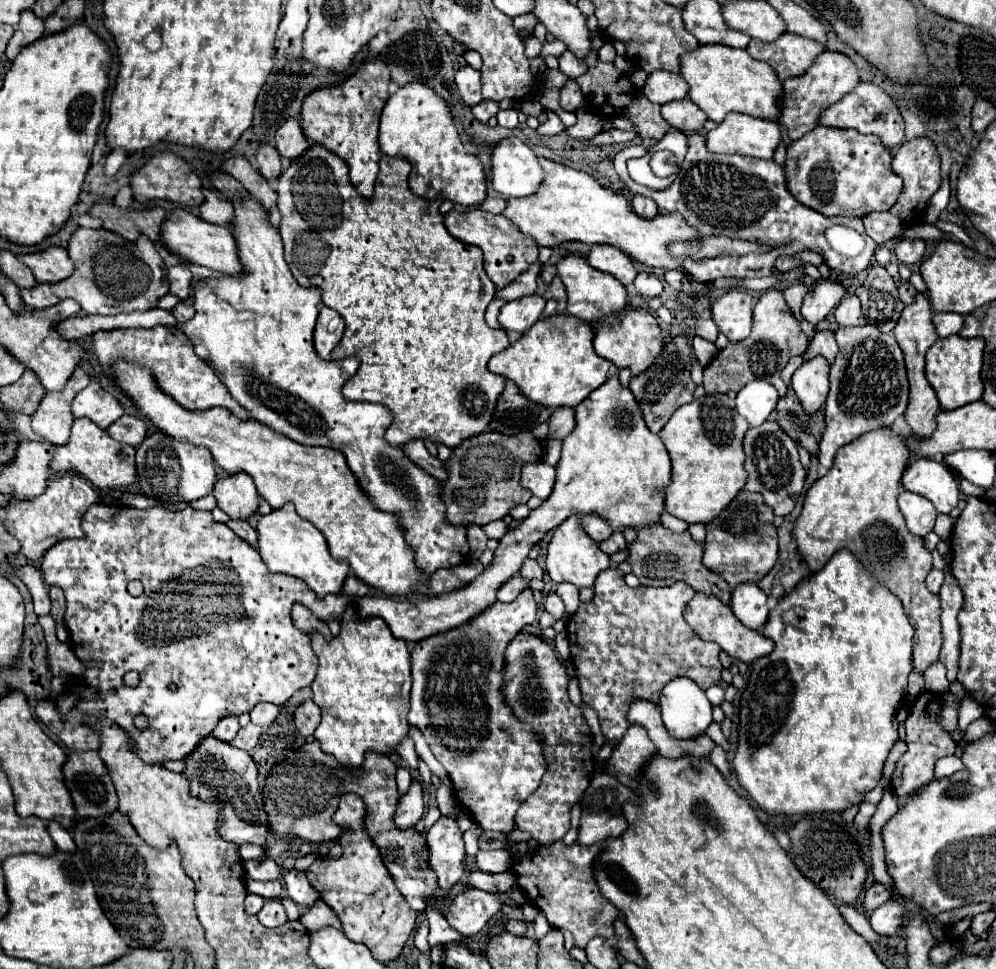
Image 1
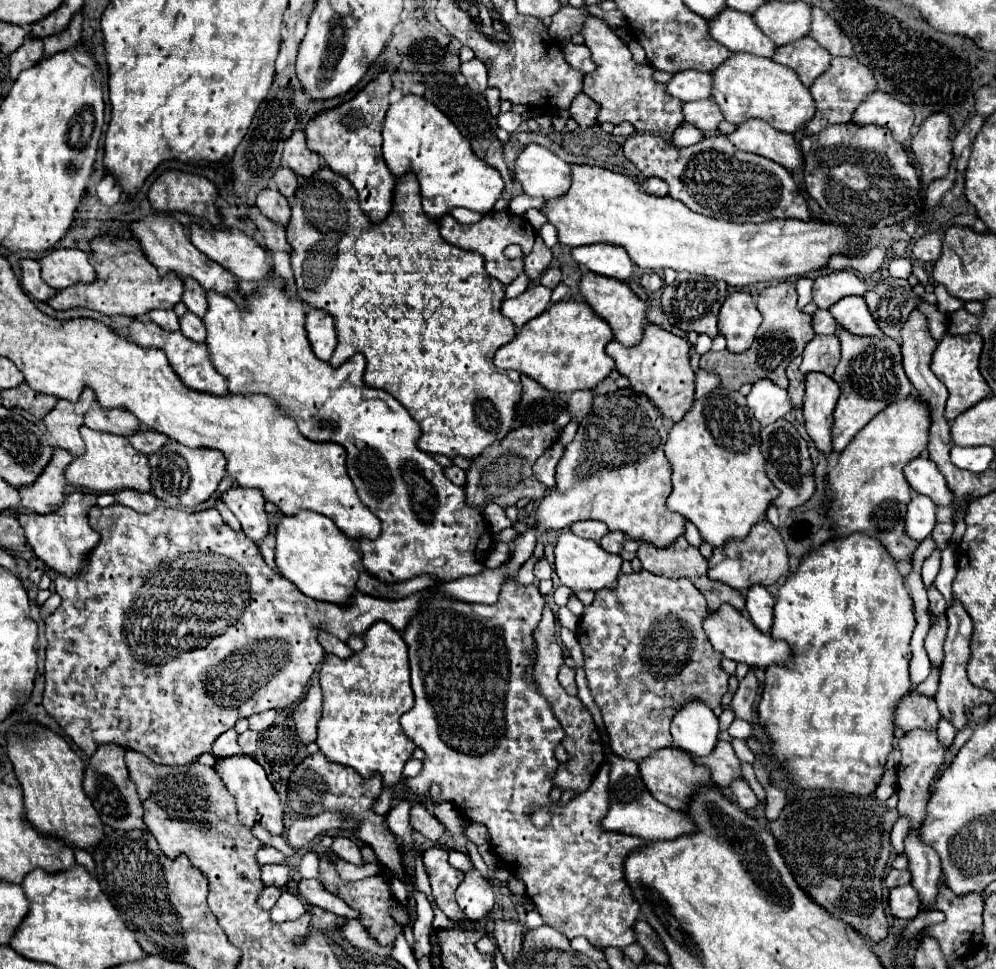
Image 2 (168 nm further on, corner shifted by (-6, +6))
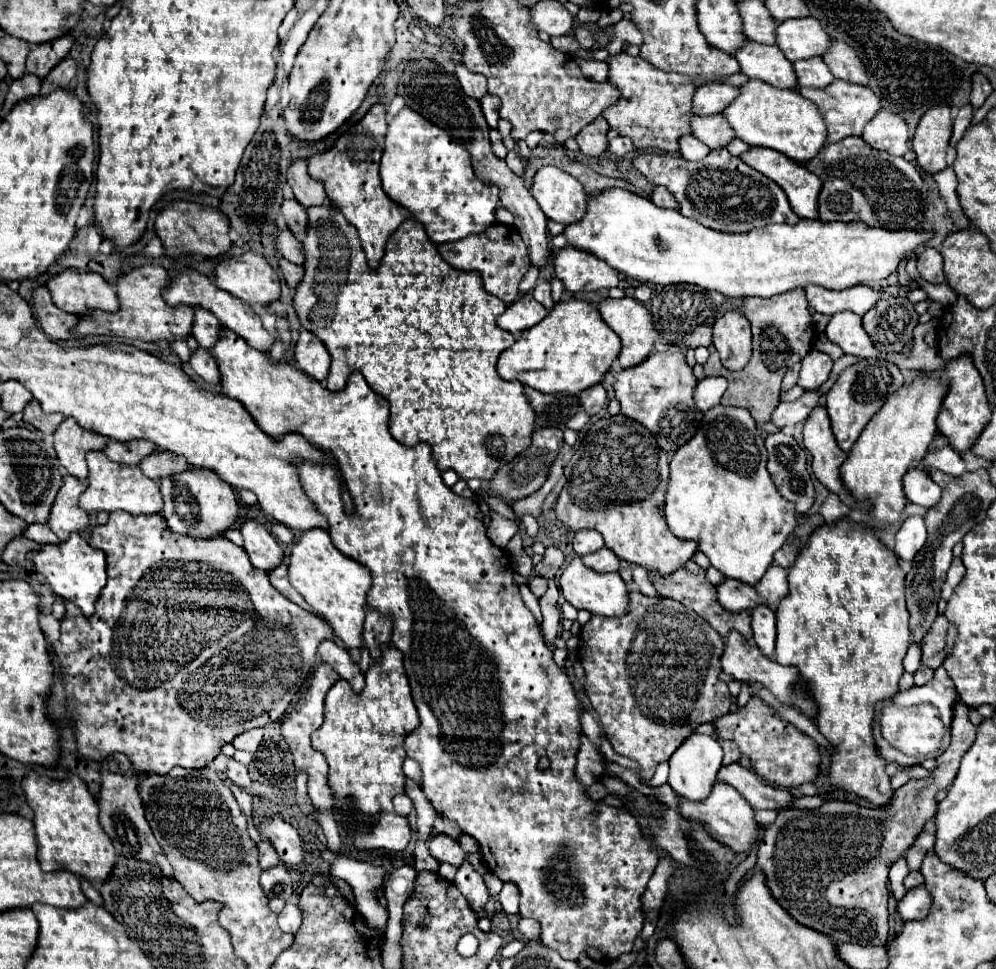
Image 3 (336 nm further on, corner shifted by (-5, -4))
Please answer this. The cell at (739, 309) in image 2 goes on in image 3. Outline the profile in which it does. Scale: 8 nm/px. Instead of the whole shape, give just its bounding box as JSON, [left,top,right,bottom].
[712,310,752,370]

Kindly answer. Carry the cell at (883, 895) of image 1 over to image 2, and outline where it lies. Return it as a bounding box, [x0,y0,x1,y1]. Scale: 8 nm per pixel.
[885,870,911,888]

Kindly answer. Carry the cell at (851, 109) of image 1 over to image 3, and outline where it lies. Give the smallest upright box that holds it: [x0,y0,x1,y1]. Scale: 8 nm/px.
[862,110,908,156]

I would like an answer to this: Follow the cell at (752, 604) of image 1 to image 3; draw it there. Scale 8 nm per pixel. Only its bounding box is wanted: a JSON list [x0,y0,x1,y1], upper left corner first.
[752,604,776,658]

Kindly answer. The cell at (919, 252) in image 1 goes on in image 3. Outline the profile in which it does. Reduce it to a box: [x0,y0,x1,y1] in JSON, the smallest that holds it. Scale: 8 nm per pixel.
[918,248,944,284]

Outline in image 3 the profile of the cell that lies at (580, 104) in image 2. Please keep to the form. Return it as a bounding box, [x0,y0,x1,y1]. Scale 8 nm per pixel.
[576,116,610,156]

